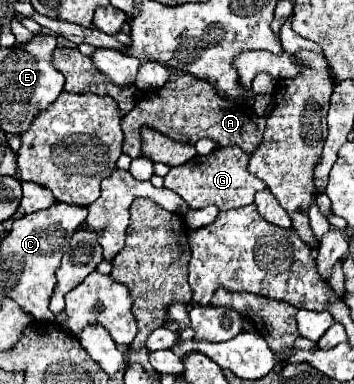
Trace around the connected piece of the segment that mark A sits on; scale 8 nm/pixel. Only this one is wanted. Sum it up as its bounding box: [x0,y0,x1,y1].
[120,73,266,159]

